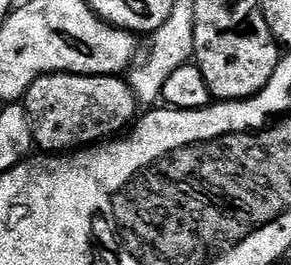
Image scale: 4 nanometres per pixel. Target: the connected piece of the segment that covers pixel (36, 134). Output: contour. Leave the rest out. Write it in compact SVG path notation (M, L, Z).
M74 73L42 74L31 83L23 104L29 115L34 146L49 155L76 151L120 134L138 116L139 108L128 80L120 76L88 77Z

